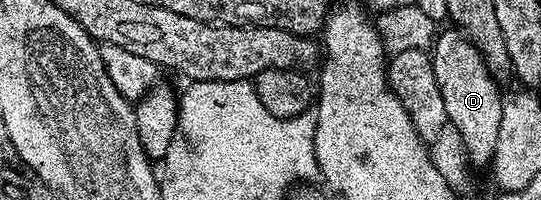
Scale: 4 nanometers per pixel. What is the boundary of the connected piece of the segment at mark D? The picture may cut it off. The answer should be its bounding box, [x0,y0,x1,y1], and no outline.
[430,27,505,166]

